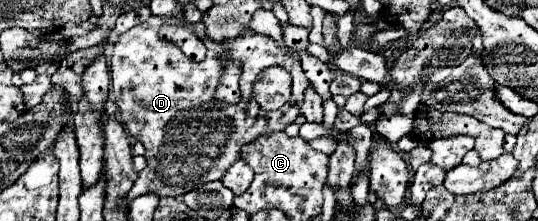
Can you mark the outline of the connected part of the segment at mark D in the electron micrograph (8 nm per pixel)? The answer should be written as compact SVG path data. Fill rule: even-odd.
M149 17L145 23L139 23L127 33L119 35L113 45L109 95L117 103L127 131L145 145L147 159L147 167L139 173L131 191L119 199L125 205L147 193L155 193L157 197L181 197L193 187L221 179L227 167L241 159L239 151L245 145L253 143L259 135L283 131L299 117L303 91L309 87L301 63L279 49L267 35L247 31L233 39L233 47L229 49L227 45L211 41L205 35L203 23L189 25L207 47L207 57L201 63L195 63L185 57L173 41L159 37L163 23L165 19L161 17ZM221 55L229 61L237 59L241 63L241 101L237 105L219 103L213 97L219 77L225 73ZM273 65L279 65L291 73L291 101L277 111L263 111L253 99L251 89L257 75Z

